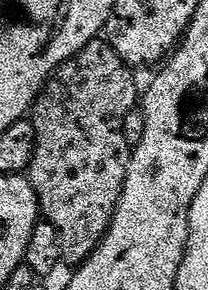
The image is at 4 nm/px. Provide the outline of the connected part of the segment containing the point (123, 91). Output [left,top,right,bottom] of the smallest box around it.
[26,40,138,263]

